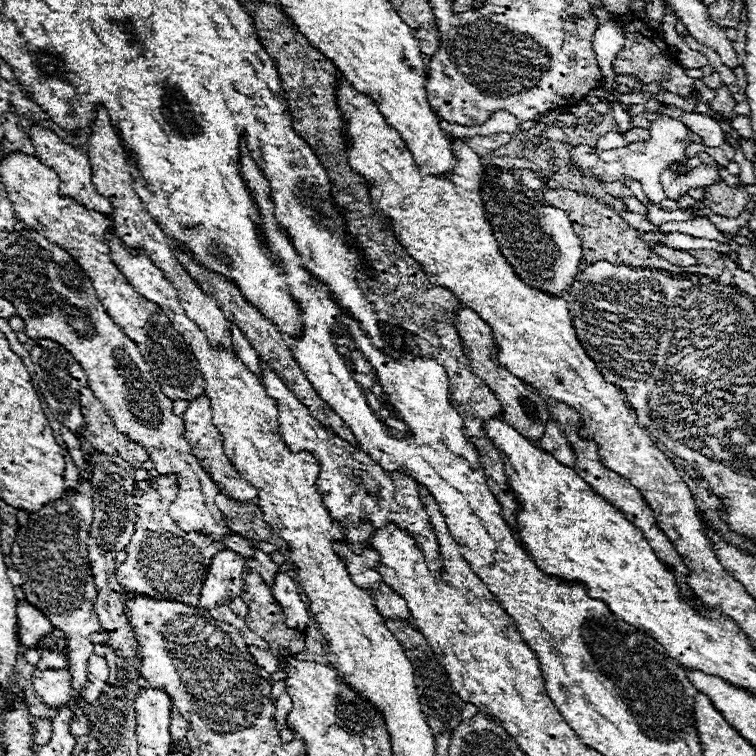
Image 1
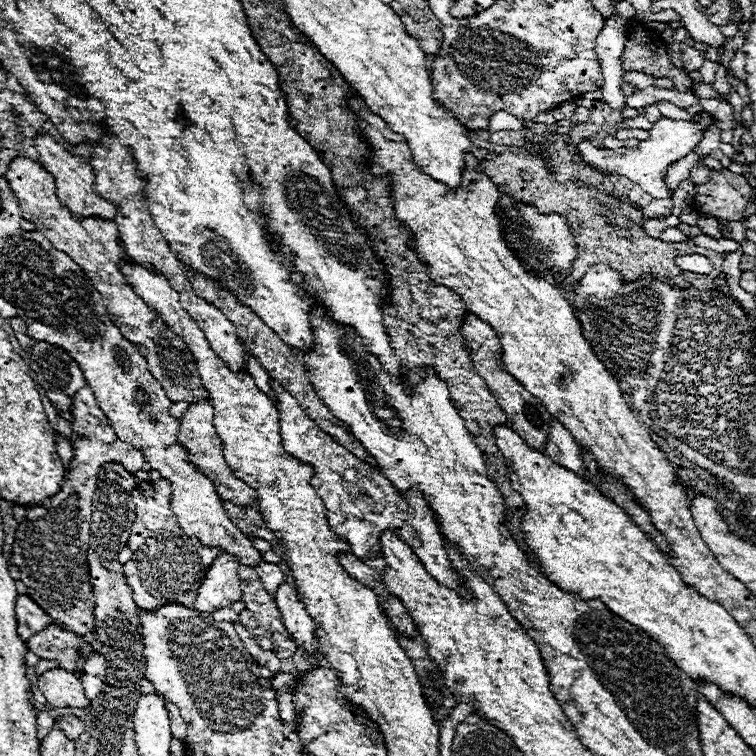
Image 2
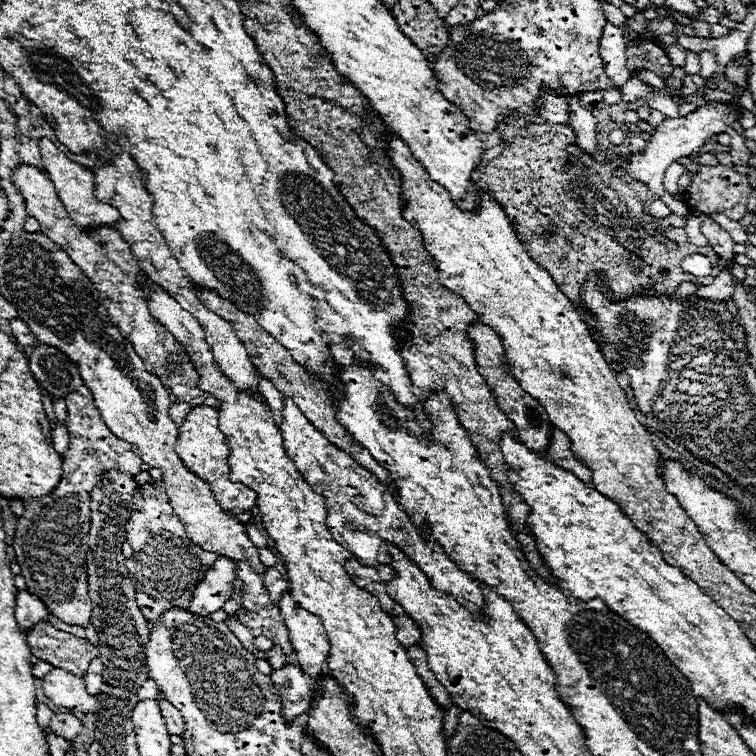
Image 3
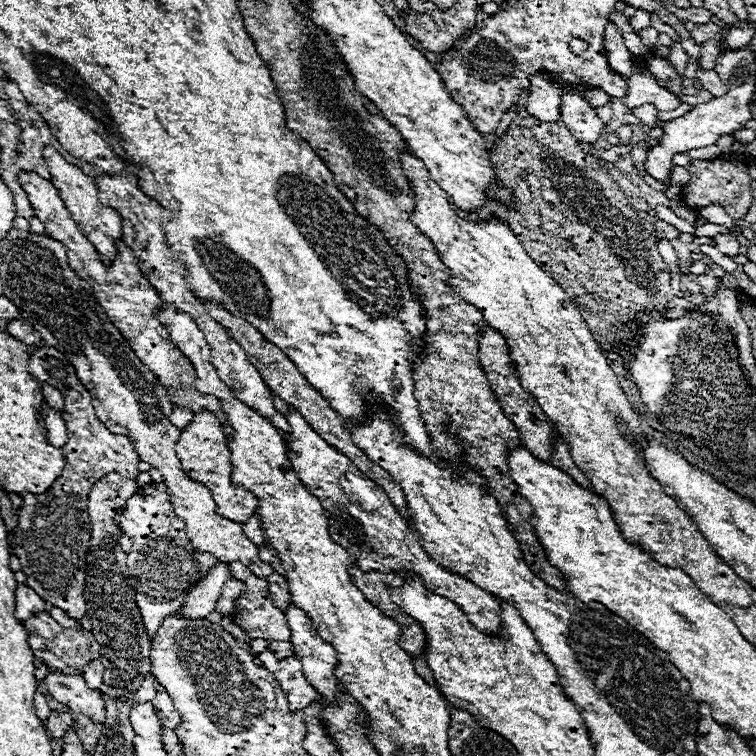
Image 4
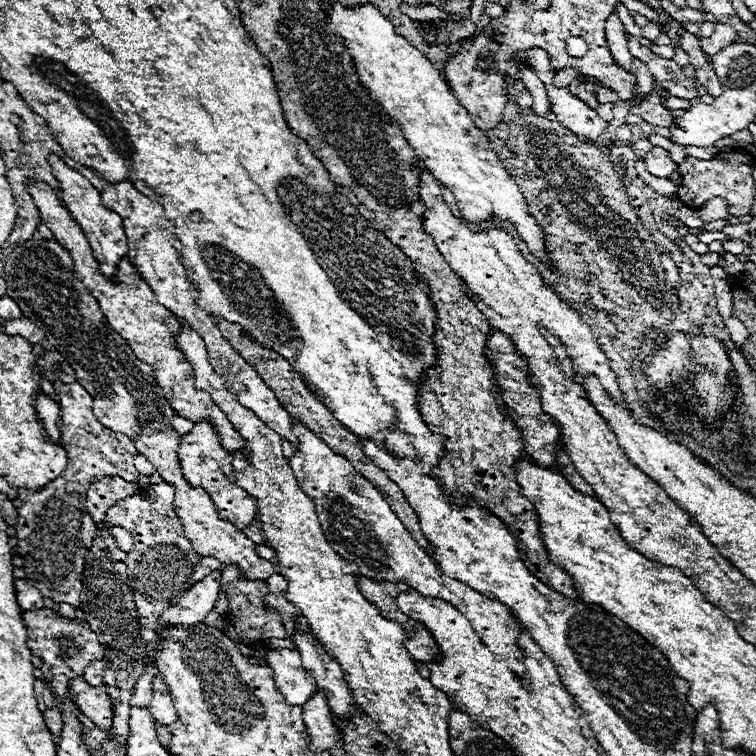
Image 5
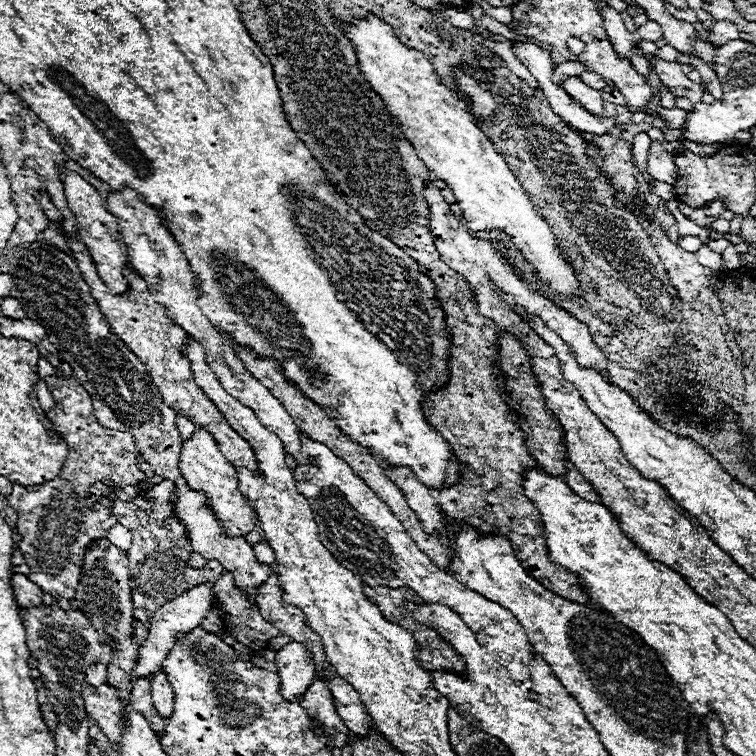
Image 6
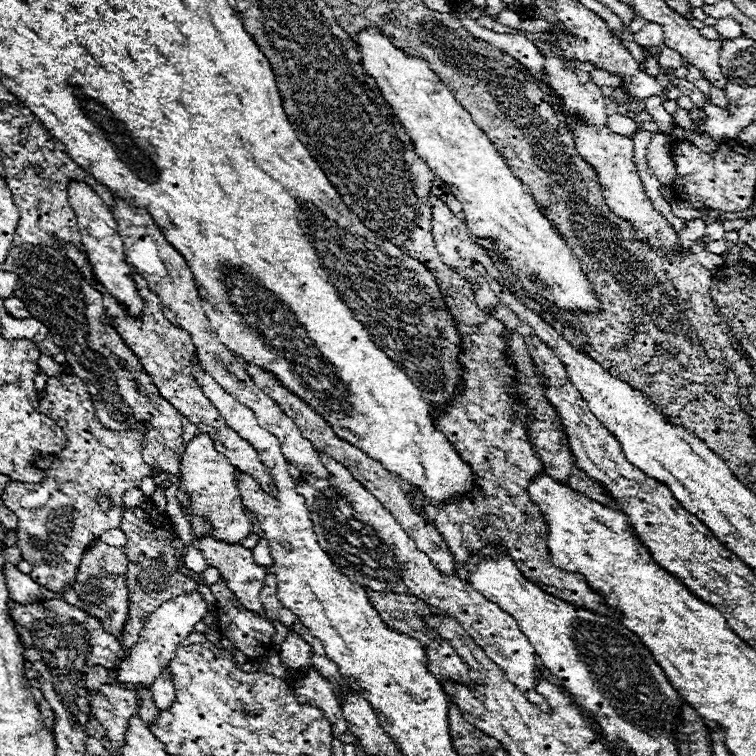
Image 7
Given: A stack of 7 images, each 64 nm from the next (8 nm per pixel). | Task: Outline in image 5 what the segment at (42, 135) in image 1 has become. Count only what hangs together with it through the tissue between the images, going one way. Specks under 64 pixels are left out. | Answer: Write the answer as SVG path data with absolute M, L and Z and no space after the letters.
M58 154L48 156L48 160L50 160L50 168L54 172L54 178L58 180L60 188L62 188L62 202L64 202L64 206L70 210L72 218L80 224L82 232L86 234L86 238L88 238L88 242L90 242L90 246L94 250L94 256L98 258L100 270L108 278L112 278L116 274L118 260L122 256L126 256L126 252L128 252L126 236L124 236L124 230L122 230L122 218L116 212L104 208L102 200L100 200L100 192L80 172L76 172L74 168L68 168Z

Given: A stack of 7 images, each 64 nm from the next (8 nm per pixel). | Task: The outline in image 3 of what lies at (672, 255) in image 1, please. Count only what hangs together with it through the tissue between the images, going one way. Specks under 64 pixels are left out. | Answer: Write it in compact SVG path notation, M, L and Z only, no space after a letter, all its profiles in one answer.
M701 254L689 255L680 262L682 270L688 272L688 274L694 274L694 276L710 276L712 272L712 262L708 258Z

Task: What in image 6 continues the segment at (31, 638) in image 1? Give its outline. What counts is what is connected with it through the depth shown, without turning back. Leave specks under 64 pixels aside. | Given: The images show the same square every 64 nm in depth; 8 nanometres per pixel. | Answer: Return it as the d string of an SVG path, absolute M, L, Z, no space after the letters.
M14 574L10 584L12 584L14 598L20 608L34 608L34 606L42 604L42 590L28 576Z

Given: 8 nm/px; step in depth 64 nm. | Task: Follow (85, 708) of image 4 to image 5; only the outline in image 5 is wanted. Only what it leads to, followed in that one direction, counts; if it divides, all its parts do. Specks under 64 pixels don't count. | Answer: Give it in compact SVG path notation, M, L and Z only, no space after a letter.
M82 676L70 680L68 696L78 706L78 710L88 716L98 728L108 730L112 724L112 704L108 698L107 687L90 686Z

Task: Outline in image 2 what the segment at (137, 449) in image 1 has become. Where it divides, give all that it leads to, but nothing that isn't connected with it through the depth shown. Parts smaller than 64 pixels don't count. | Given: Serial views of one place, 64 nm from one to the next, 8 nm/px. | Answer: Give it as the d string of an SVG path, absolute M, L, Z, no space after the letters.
M90 386L78 390L78 394L74 396L72 412L74 412L74 424L72 424L74 460L72 460L72 470L66 476L58 496L46 498L36 506L28 506L26 520L16 530L16 540L14 540L14 546L12 546L12 552L14 552L12 564L16 564L20 568L20 580L26 586L26 594L52 618L52 622L54 624L58 624L58 622L64 624L66 630L70 630L70 632L74 632L76 636L82 638L84 634L94 632L94 628L96 628L96 624L94 624L94 592L92 592L90 572L88 572L88 562L86 562L90 520L92 520L92 496L94 496L96 478L98 478L96 472L98 472L98 468L102 464L114 462L114 460L122 462L130 472L136 472L136 470L142 470L142 464L146 460L144 460L140 450L136 450L134 446L130 446L126 442L122 442L114 434L112 426L108 424L108 418L100 410Z

